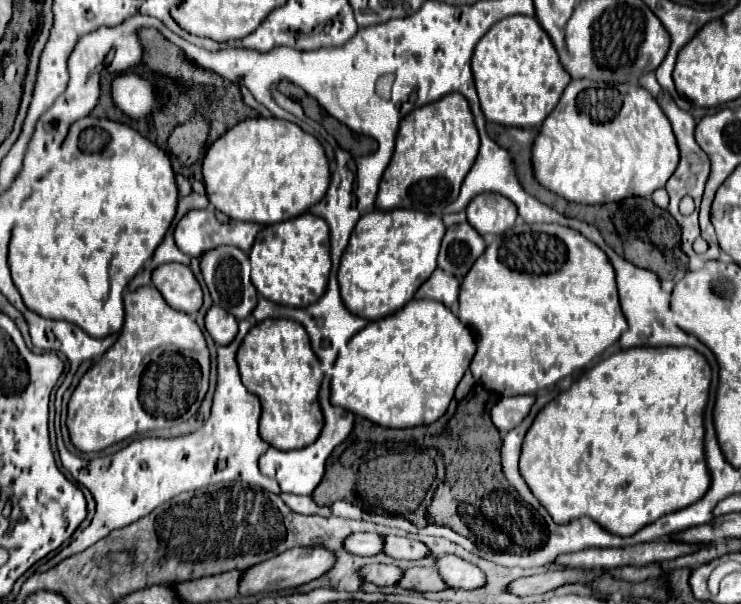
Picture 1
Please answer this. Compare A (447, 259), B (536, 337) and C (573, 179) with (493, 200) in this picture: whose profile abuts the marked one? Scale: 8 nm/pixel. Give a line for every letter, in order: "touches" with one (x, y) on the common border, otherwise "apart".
A: touches (477, 232)
B: touches (501, 233)
C: apart

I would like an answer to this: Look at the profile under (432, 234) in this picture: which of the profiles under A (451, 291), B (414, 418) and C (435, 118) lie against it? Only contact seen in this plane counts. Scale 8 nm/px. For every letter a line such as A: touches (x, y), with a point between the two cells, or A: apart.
A: touches (424, 282)
B: touches (392, 312)
C: touches (409, 208)

